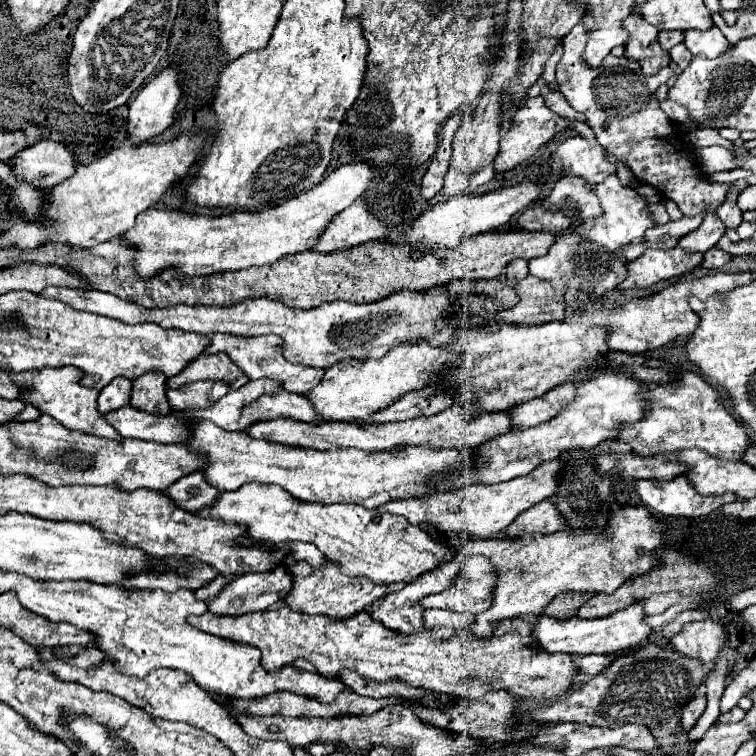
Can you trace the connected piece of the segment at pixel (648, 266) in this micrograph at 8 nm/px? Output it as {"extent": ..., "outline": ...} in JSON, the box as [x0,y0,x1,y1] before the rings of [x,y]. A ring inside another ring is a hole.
{"extent":[622,246,702,288],"outline":[[[680,246],[672,250],[646,250],[640,258],[628,264],[628,278],[622,282],[622,288],[650,288],[660,280],[690,274],[702,264],[702,260],[702,254],[686,252]]]}

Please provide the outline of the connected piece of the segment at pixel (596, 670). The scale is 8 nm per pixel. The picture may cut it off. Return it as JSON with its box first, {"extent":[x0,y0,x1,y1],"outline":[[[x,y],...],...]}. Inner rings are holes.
{"extent":[576,654,618,678],"outline":[[[596,654],[596,656],[576,656],[576,664],[580,670],[580,676],[592,678],[596,674],[600,674],[604,668],[608,668],[614,660],[618,658],[618,654]]]}

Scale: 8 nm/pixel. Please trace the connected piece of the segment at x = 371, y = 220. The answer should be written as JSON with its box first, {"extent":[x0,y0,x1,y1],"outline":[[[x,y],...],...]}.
{"extent":[310,200,386,254],"outline":[[[358,200],[350,208],[338,212],[332,222],[324,228],[318,242],[310,248],[312,252],[330,254],[334,250],[352,248],[368,240],[378,240],[386,232],[386,226],[368,210],[366,202]]]}

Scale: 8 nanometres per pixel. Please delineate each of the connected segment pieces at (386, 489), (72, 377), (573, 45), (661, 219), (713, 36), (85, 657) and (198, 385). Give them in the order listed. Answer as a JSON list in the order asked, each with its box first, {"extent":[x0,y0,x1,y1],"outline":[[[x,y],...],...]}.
[{"extent":[168,422,464,512],"outline":[[[200,422],[196,426],[194,438],[188,442],[190,448],[196,448],[196,452],[204,452],[208,456],[208,472],[194,472],[192,476],[184,476],[180,484],[174,484],[168,488],[168,496],[180,504],[180,508],[188,508],[188,512],[198,512],[204,508],[210,508],[220,492],[236,490],[242,484],[248,482],[260,482],[260,484],[276,484],[284,488],[286,492],[292,492],[298,500],[304,502],[320,502],[320,504],[336,504],[336,502],[350,502],[360,504],[364,508],[378,508],[380,504],[386,504],[390,500],[402,500],[402,498],[416,498],[424,496],[428,492],[428,476],[432,472],[444,472],[448,464],[456,464],[460,456],[464,456],[460,450],[432,450],[432,448],[406,448],[404,452],[360,452],[358,448],[338,448],[332,452],[312,452],[308,448],[292,448],[284,444],[272,444],[266,440],[256,440],[248,432],[224,432],[222,428],[216,428],[214,424]]]},{"extent":[10,366,124,442],"outline":[[[63,366],[56,369],[48,368],[40,371],[29,370],[20,372],[20,374],[10,372],[10,376],[16,384],[28,388],[26,392],[20,394],[20,400],[28,400],[30,404],[36,404],[36,408],[40,408],[42,414],[50,414],[52,418],[56,418],[60,424],[64,424],[70,430],[80,430],[84,434],[94,434],[94,436],[102,436],[102,438],[122,442],[124,438],[116,432],[114,426],[108,424],[108,420],[96,408],[98,392],[80,384],[80,380],[84,375],[80,369],[74,366]]]},{"extent":[556,24,748,216],"outline":[[[576,24],[568,36],[564,36],[564,56],[556,66],[556,82],[570,106],[586,116],[586,124],[592,128],[596,140],[618,160],[622,160],[634,176],[656,186],[664,198],[674,200],[684,216],[696,216],[700,212],[714,212],[724,200],[730,188],[748,188],[746,180],[734,184],[710,182],[700,170],[696,150],[686,150],[686,144],[678,138],[680,128],[662,110],[656,98],[656,90],[672,76],[670,68],[660,70],[654,76],[644,76],[636,68],[626,68],[622,74],[604,74],[604,70],[588,68],[582,60],[586,44],[586,28]]]},{"extent":[650,202,670,224],"outline":[[[662,202],[652,204],[652,206],[650,206],[650,212],[652,212],[656,224],[666,224],[666,222],[670,222],[670,216],[668,216],[668,212],[666,212],[666,208],[664,208]]]},{"extent":[686,26,732,58],"outline":[[[718,26],[710,28],[708,32],[696,32],[696,30],[688,30],[686,32],[686,48],[696,56],[696,54],[704,54],[708,58],[718,58],[720,54],[724,54],[728,48],[732,48],[732,44],[724,38],[724,34],[718,30]]]},{"extent":[72,648,104,668],"outline":[[[84,648],[80,652],[80,656],[76,656],[76,660],[72,660],[72,664],[82,666],[82,668],[92,668],[92,664],[100,664],[100,658],[104,658],[104,652],[98,648]]]},{"extent":[168,380,228,408],"outline":[[[202,380],[176,390],[168,390],[168,402],[172,408],[208,408],[228,392],[228,384],[222,380]]]}]

